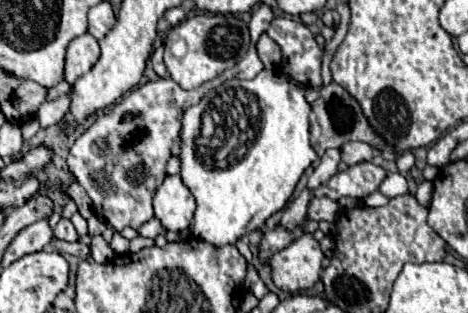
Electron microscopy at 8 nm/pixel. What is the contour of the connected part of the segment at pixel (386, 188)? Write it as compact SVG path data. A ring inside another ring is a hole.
M400 172L388 174L388 176L382 180L382 184L380 184L378 190L380 190L384 196L388 196L388 198L396 198L396 196L408 194L408 182L406 182L406 178L404 178Z

